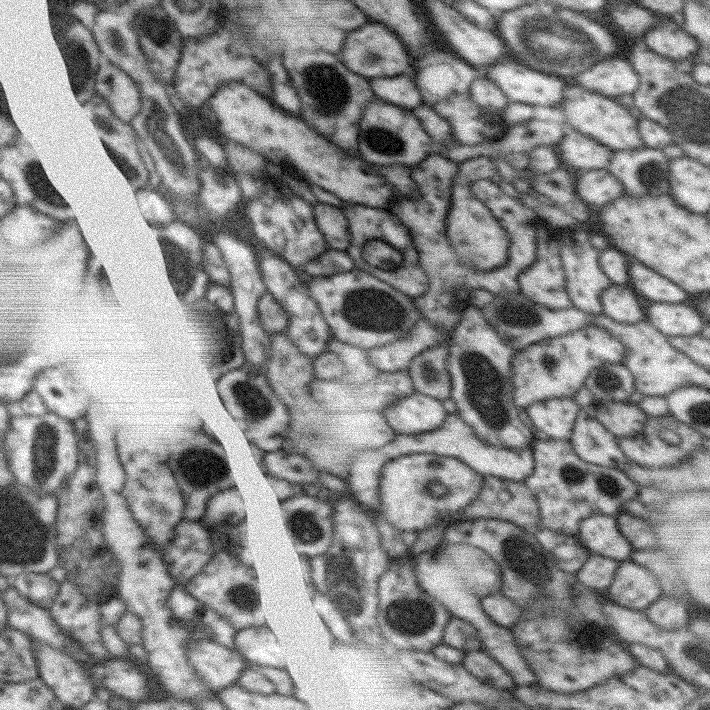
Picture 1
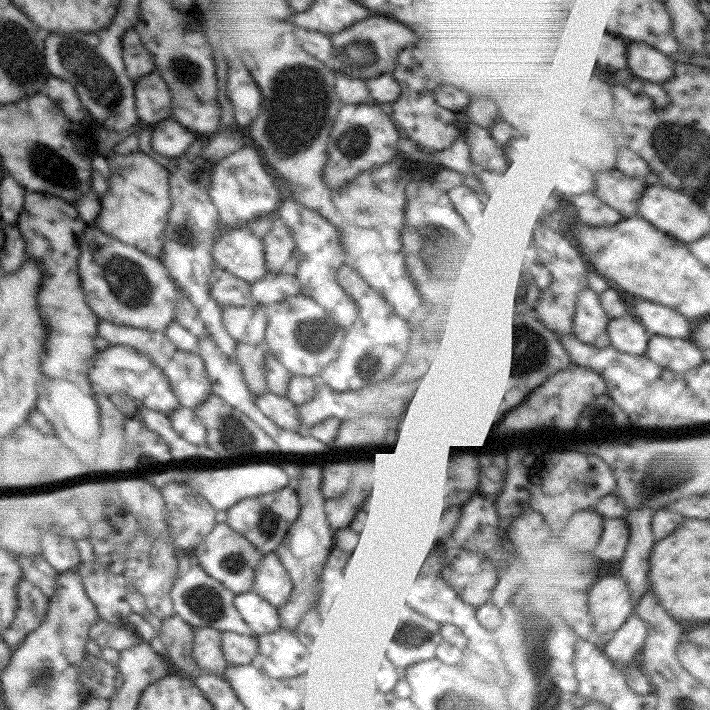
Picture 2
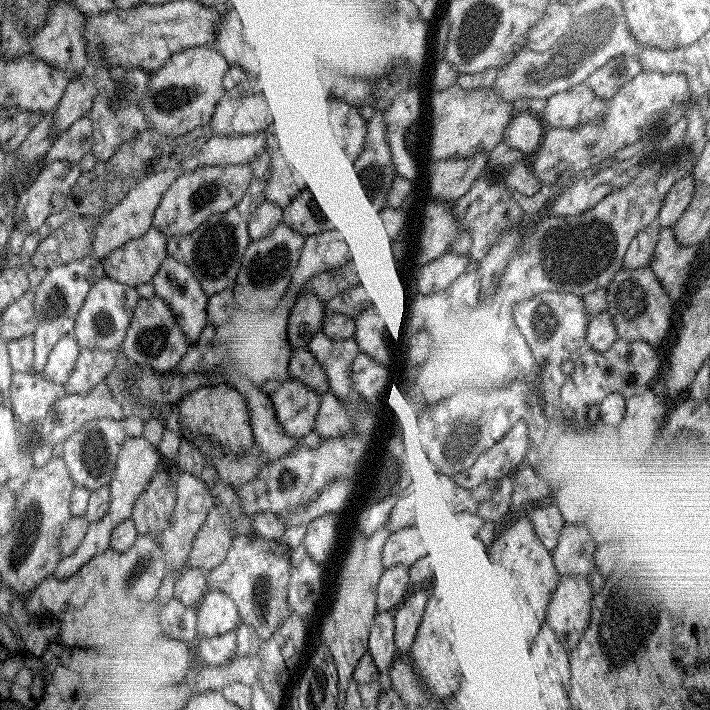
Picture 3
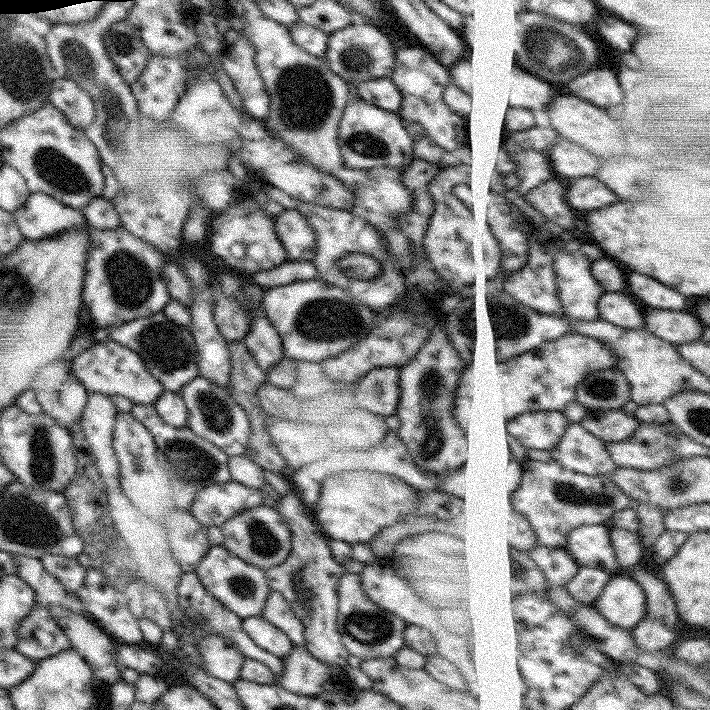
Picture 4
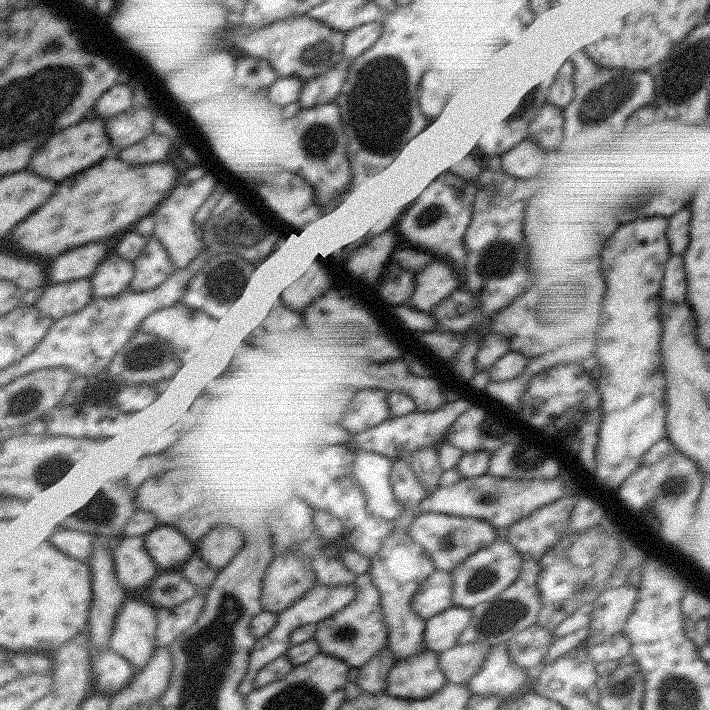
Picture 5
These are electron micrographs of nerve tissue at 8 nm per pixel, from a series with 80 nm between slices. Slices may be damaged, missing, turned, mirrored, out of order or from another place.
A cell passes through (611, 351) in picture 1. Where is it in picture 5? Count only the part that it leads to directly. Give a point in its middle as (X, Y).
(208, 662)

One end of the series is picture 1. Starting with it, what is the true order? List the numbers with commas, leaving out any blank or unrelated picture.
1, 4, 3, 2, 5

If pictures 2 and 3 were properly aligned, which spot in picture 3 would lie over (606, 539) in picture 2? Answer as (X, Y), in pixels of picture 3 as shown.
(214, 637)

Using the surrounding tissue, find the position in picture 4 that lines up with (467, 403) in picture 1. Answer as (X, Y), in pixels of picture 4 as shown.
(411, 420)

